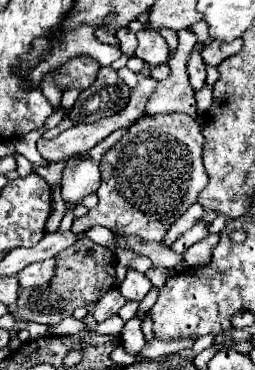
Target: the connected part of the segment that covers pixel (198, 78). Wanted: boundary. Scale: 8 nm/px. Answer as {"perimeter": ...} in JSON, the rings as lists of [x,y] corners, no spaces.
{"perimeter":[[[196,46],[188,58],[188,78],[190,78],[190,86],[194,92],[198,92],[204,86],[206,68],[204,68],[204,62],[200,60],[200,46]]]}

